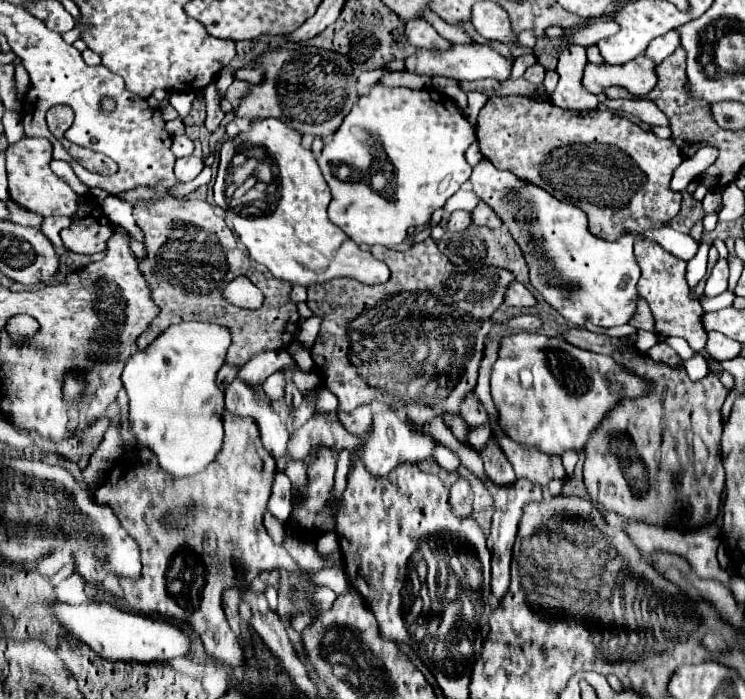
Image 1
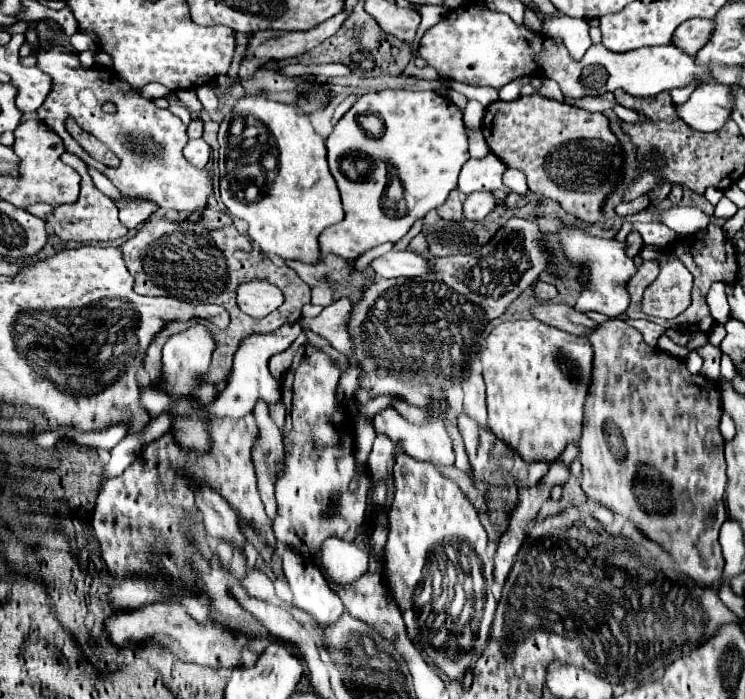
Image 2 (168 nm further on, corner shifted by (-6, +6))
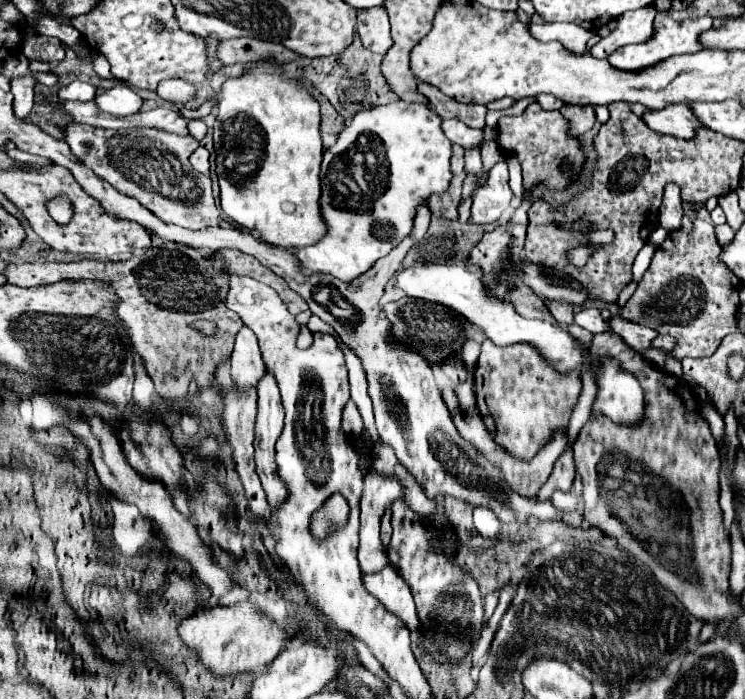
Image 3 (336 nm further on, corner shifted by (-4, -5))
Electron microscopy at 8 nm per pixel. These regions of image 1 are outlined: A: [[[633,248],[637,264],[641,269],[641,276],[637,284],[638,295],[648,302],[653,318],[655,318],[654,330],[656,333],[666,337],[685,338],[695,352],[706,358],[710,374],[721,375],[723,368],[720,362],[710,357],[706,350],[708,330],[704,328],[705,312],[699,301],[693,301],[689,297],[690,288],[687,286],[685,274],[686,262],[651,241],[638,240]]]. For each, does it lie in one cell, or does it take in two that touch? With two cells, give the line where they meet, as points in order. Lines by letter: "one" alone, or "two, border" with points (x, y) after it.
A: one

